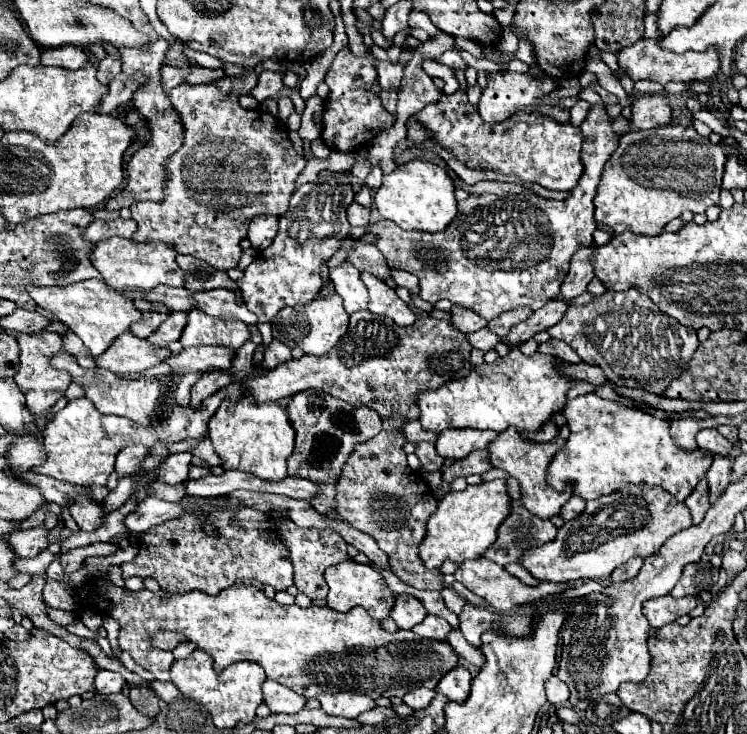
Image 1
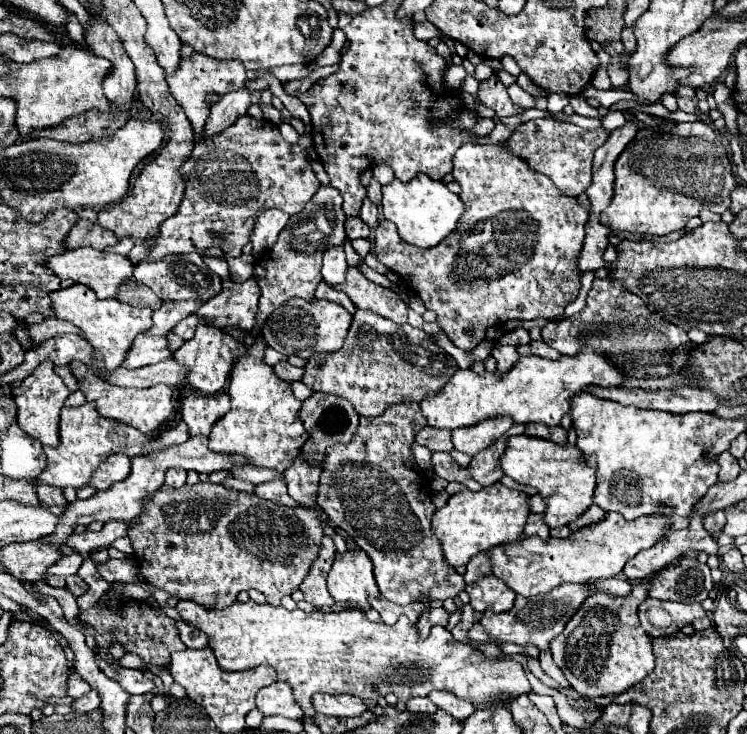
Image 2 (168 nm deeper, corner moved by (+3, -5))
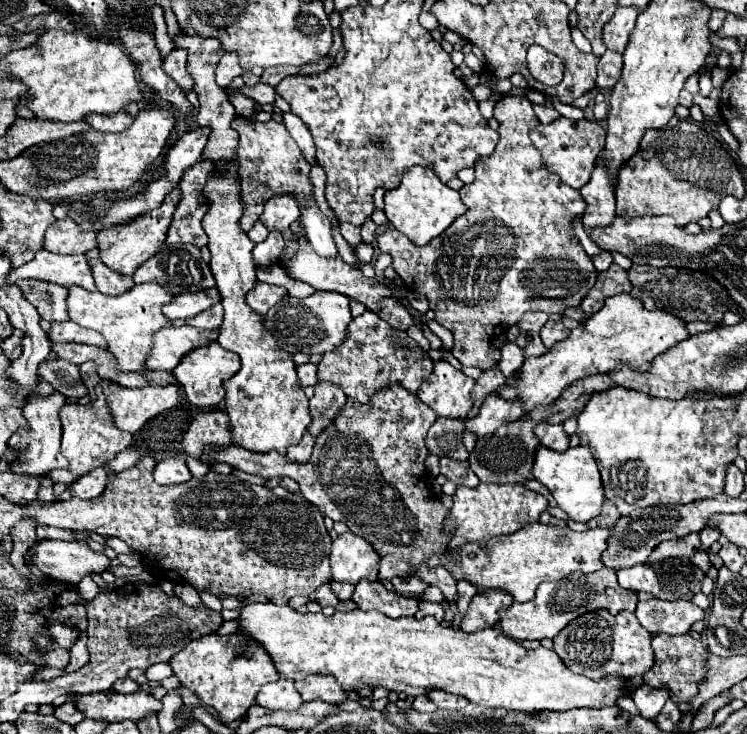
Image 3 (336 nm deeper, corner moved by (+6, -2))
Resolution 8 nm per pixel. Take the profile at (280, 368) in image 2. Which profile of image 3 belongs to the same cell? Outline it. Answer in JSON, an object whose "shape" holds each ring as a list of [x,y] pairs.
{"shape":[[[313,363],[299,365],[299,367],[297,367],[297,375],[299,375],[299,381],[301,381],[303,387],[315,385],[315,383],[317,383],[317,365],[313,365]]]}

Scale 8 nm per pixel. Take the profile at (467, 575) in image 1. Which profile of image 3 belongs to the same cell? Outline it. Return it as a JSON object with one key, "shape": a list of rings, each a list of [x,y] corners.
{"shape":[[[479,593],[473,597],[467,613],[463,615],[459,629],[473,633],[487,627],[493,627],[499,623],[499,613],[507,607],[511,607],[511,597],[507,593]]]}

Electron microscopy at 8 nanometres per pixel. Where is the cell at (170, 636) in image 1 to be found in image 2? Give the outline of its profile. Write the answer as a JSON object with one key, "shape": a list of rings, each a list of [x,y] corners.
{"shape":[[[132,600],[132,602],[124,602],[122,604],[122,614],[112,612],[108,606],[102,608],[100,604],[94,604],[90,610],[80,612],[80,620],[84,624],[90,624],[96,630],[96,642],[102,648],[102,652],[98,652],[98,654],[100,654],[100,658],[108,660],[110,664],[116,664],[116,660],[108,654],[108,646],[116,640],[116,642],[124,644],[126,652],[140,654],[140,658],[146,664],[150,664],[150,666],[162,666],[162,664],[170,662],[170,654],[172,652],[186,650],[184,642],[178,636],[174,620],[168,618],[168,616],[160,616],[162,614],[164,614],[162,609],[155,611],[146,602],[142,602],[142,600]]]}

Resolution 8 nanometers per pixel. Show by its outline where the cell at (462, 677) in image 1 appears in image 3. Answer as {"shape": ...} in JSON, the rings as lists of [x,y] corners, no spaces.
{"shape":[[[433,689],[429,695],[427,695],[439,709],[463,709],[469,701],[459,697],[459,695],[453,695],[453,693],[447,693],[443,689]]]}

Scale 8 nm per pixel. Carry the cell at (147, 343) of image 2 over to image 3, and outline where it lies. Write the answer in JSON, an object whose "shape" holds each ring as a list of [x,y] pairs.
{"shape":[[[189,325],[161,329],[155,333],[155,345],[151,349],[151,357],[147,357],[147,367],[171,371],[189,351],[215,343],[217,335],[219,329],[203,331]]]}

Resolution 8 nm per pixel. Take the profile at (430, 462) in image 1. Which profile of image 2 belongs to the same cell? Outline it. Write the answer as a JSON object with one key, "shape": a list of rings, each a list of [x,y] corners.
{"shape":[[[432,452],[432,468],[444,480],[462,482],[469,490],[482,490],[482,486],[476,480],[472,480],[472,476],[468,476],[466,468],[462,466],[458,468],[456,462],[446,452]]]}

